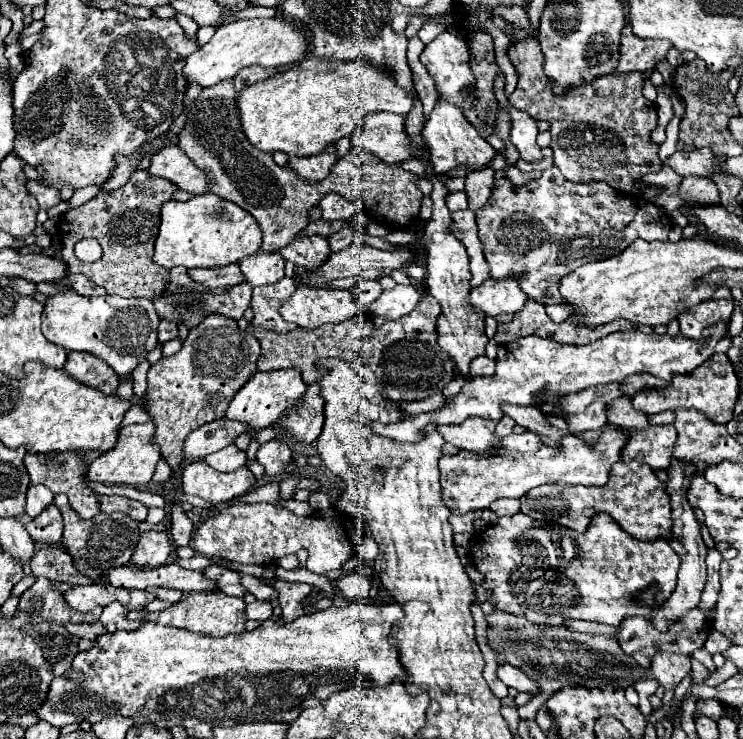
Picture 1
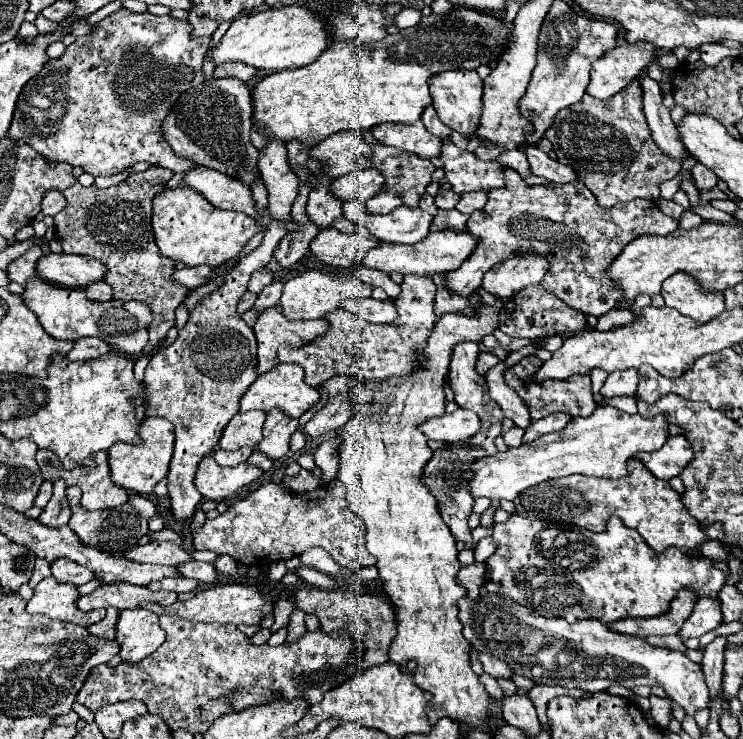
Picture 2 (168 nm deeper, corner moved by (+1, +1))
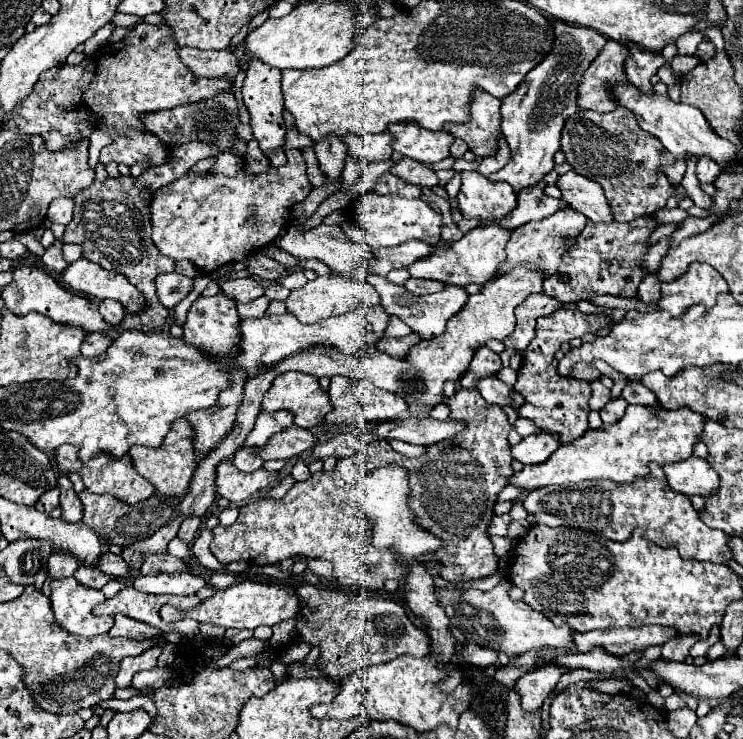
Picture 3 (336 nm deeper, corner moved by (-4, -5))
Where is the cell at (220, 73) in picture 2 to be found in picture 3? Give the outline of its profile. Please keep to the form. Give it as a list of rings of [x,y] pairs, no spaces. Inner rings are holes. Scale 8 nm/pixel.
[[[184,46],[184,48],[180,48],[180,60],[196,76],[206,76],[206,78],[218,78],[218,76],[236,78],[238,70],[240,70],[240,62],[230,50],[202,52],[202,50]]]

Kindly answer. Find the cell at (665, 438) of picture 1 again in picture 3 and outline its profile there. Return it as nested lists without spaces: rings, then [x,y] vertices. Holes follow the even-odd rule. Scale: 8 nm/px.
[[[692,456],[684,462],[668,464],[664,466],[664,472],[666,472],[670,488],[686,496],[708,498],[718,490],[718,474],[702,458]]]

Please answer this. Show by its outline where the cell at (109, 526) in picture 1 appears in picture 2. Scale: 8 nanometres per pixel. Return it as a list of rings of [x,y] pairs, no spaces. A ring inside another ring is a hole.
[[[71,486],[67,488],[67,500],[71,506],[71,520],[69,520],[69,528],[79,536],[79,540],[89,546],[95,548],[99,552],[105,554],[113,554],[113,556],[121,556],[123,552],[127,552],[131,546],[137,546],[137,542],[141,540],[141,536],[145,536],[149,532],[147,528],[147,520],[141,518],[129,504],[123,504],[119,508],[109,508],[109,510],[97,510],[97,512],[87,512],[81,504],[81,490]]]

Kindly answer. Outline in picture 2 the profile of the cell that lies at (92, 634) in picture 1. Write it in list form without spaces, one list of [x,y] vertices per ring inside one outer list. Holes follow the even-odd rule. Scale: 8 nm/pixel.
[[[107,608],[107,616],[99,624],[89,626],[87,630],[93,636],[107,638],[107,640],[115,640],[115,622],[117,622],[117,616],[119,616],[119,610],[117,608]]]

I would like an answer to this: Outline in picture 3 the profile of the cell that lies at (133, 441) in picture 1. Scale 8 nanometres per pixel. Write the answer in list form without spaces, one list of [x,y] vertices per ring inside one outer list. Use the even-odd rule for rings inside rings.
[[[180,418],[174,422],[172,430],[164,438],[164,444],[160,448],[144,448],[144,446],[132,446],[130,456],[134,460],[134,466],[140,476],[150,480],[158,492],[166,496],[184,496],[190,490],[190,480],[196,470],[196,450],[194,450],[194,430],[192,426]]]

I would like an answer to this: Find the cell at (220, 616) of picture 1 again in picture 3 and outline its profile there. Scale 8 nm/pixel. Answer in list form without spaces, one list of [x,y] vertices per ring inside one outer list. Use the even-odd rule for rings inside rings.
[[[238,582],[228,586],[226,590],[218,590],[214,596],[206,598],[200,606],[192,610],[176,610],[172,606],[164,606],[160,610],[162,620],[166,622],[178,622],[182,618],[194,618],[198,622],[218,624],[224,628],[246,628],[254,630],[258,626],[274,626],[286,618],[294,618],[300,612],[300,598],[296,592],[276,586],[276,584],[264,584],[264,582]]]

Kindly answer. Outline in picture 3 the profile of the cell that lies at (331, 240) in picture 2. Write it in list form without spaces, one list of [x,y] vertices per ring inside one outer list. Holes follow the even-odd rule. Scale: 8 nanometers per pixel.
[[[406,242],[394,248],[384,248],[376,252],[376,260],[372,262],[372,270],[378,276],[386,276],[390,270],[396,268],[406,268],[408,264],[426,258],[436,246],[448,246],[444,242],[438,244],[428,244],[428,242]]]

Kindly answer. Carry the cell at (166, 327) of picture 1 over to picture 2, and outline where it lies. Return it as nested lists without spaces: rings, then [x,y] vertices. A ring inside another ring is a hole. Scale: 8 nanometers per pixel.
[[[151,166],[145,172],[137,172],[131,174],[127,180],[123,180],[123,184],[119,186],[111,186],[107,190],[101,190],[97,186],[81,186],[75,184],[71,188],[67,188],[65,200],[67,206],[63,212],[59,212],[55,216],[55,234],[57,240],[63,246],[65,254],[85,254],[91,256],[95,260],[99,260],[107,272],[105,272],[105,282],[113,288],[113,298],[119,300],[143,300],[151,306],[153,310],[153,321],[149,326],[149,342],[143,348],[143,356],[153,354],[155,346],[159,344],[161,338],[167,336],[167,332],[173,328],[175,324],[175,308],[183,302],[185,294],[189,292],[187,288],[183,288],[181,284],[175,284],[175,280],[171,280],[173,272],[175,272],[175,262],[173,260],[165,260],[163,254],[159,252],[155,238],[153,238],[153,226],[151,226],[151,202],[153,198],[165,190],[165,176],[167,168],[159,168],[159,166]]]

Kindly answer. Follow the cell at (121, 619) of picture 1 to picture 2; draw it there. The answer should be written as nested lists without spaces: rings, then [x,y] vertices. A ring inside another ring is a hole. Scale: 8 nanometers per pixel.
[[[123,610],[115,624],[115,642],[121,646],[121,658],[137,664],[165,642],[157,614],[149,610]]]

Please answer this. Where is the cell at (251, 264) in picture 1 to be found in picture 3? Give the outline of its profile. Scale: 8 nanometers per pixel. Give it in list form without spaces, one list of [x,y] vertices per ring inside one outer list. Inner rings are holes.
[[[240,278],[240,280],[226,280],[220,284],[222,294],[228,294],[234,302],[252,302],[264,294],[264,288],[254,278]]]

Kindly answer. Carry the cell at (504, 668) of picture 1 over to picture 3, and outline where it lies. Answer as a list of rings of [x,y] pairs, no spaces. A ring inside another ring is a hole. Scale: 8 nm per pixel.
[[[466,642],[462,646],[462,656],[466,662],[470,662],[472,666],[478,666],[478,668],[488,668],[490,664],[494,664],[498,660],[496,652],[486,650],[482,646],[476,646],[474,642]]]

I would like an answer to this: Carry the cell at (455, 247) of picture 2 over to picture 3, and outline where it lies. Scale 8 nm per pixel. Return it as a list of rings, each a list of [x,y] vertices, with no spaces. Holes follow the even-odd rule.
[[[500,224],[490,226],[478,226],[470,230],[466,236],[462,236],[456,242],[450,242],[448,250],[434,250],[428,258],[422,258],[408,266],[410,276],[414,278],[432,278],[440,280],[444,284],[454,286],[468,286],[468,284],[486,284],[492,278],[496,278],[496,270],[500,270],[500,262],[506,258],[506,242],[510,238],[512,230],[504,230]]]

